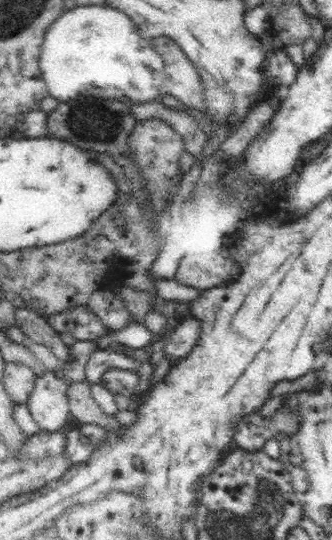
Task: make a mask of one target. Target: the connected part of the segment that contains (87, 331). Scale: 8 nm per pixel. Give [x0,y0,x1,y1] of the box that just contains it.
[46,306,110,342]

